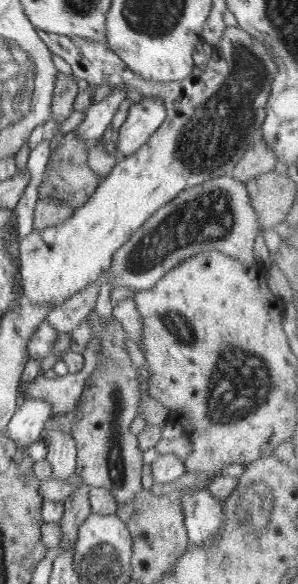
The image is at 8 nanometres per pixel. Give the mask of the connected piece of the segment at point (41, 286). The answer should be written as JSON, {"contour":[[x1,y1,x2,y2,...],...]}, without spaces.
{"contour":[[238,25,227,26,220,42,214,47,211,60,208,63,212,73,204,79,198,74,196,66,194,72,183,80,173,82,150,82,134,76,134,72,125,66,119,56,106,43,99,43,92,39,79,36,56,35,51,32,38,30,39,37,47,44,52,53,58,54,72,67,76,80,85,79,89,86,108,84,115,87,127,84,131,90,140,92,144,99,161,98,167,110,164,122,154,131,154,134,134,154,118,159,109,176,104,178,91,194,83,206,74,210,71,218,60,221,50,236,40,236,38,252,44,254,42,258,34,256,34,230,19,243,19,274,23,284,25,301,40,303,50,307,60,306,69,296,79,293,98,281,101,274,111,267,115,252,136,232,155,212,174,200,186,187,202,185,210,179,231,174,237,162,244,156,250,143,261,139,261,124,265,121,266,105,270,96,270,85,278,72,273,52,262,41,256,40]]}

